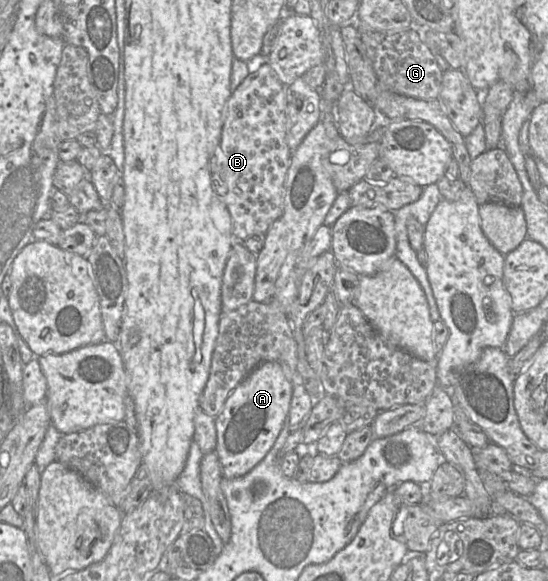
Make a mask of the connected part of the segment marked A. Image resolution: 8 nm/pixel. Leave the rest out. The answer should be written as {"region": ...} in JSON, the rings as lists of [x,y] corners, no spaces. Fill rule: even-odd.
{"region":[[[266,361],[256,367],[229,395],[227,398],[223,411],[215,417],[215,426],[217,434],[216,450],[220,465],[222,467],[222,474],[224,478],[233,479],[247,474],[256,465],[258,465],[264,457],[268,454],[273,447],[287,417],[290,409],[292,398],[293,383],[291,383],[286,377],[281,366],[276,362]]]}

